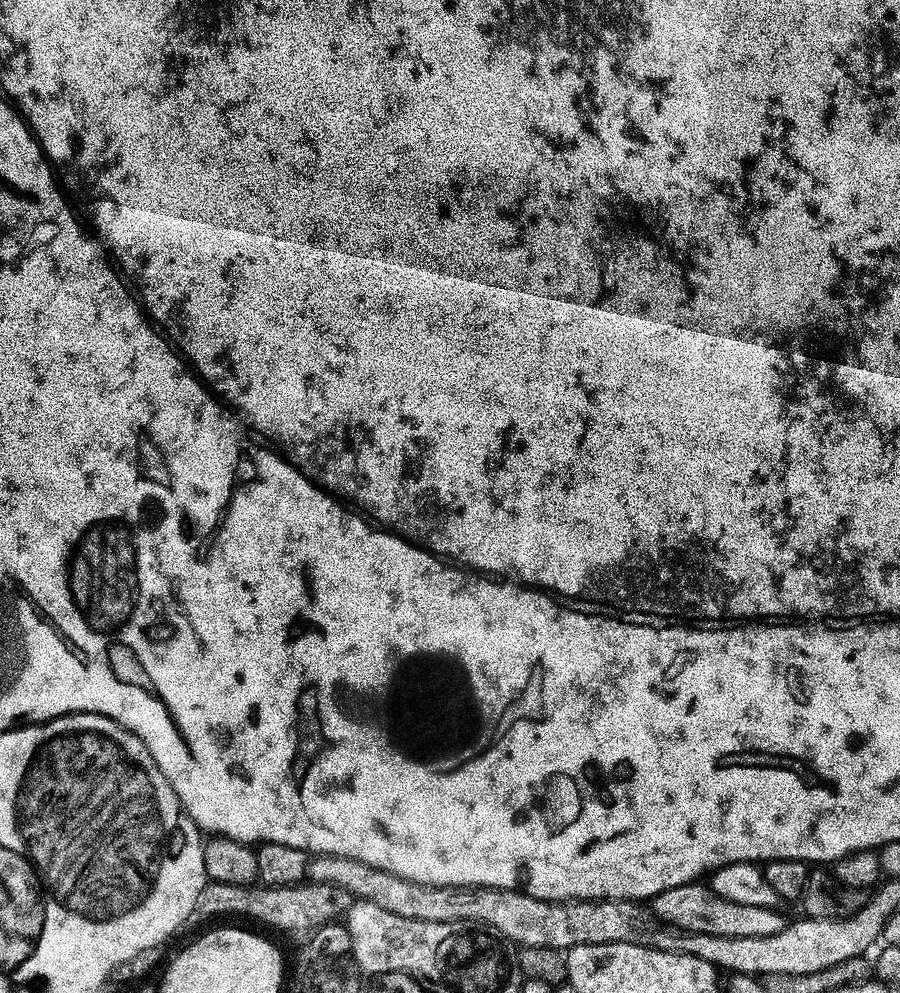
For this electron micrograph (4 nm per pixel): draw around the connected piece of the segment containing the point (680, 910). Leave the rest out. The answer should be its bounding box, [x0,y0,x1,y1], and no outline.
[654,882,786,938]

